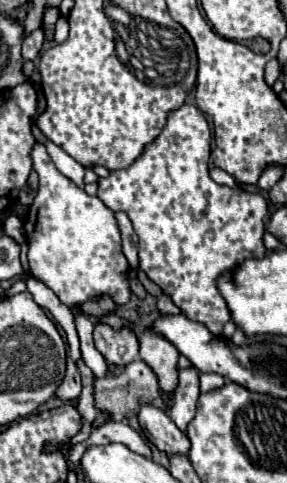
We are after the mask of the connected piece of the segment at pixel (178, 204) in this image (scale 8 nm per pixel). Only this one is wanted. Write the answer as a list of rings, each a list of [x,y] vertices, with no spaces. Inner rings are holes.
[[[182,105],[178,111],[172,111],[168,115],[168,121],[160,133],[160,137],[148,145],[142,153],[140,159],[136,159],[128,169],[120,169],[120,171],[112,171],[108,179],[100,179],[96,177],[94,171],[86,171],[84,175],[84,183],[94,183],[98,181],[98,197],[104,201],[104,205],[108,205],[112,211],[124,211],[132,225],[134,225],[134,231],[138,235],[138,259],[140,259],[140,269],[156,283],[160,285],[160,289],[192,319],[192,321],[198,321],[198,323],[204,323],[214,335],[220,335],[222,333],[222,327],[226,321],[232,319],[230,315],[230,309],[224,301],[224,297],[220,295],[218,291],[218,277],[224,275],[224,273],[232,273],[232,269],[236,269],[236,265],[242,265],[246,259],[256,259],[256,257],[264,257],[266,255],[266,249],[262,245],[262,235],[266,231],[266,217],[268,217],[268,203],[266,199],[260,195],[260,193],[248,193],[246,189],[242,187],[224,187],[224,185],[218,185],[210,173],[208,173],[208,155],[210,155],[210,141],[212,141],[212,135],[210,135],[210,127],[208,127],[208,121],[204,119],[202,111],[196,107],[196,105]]]

